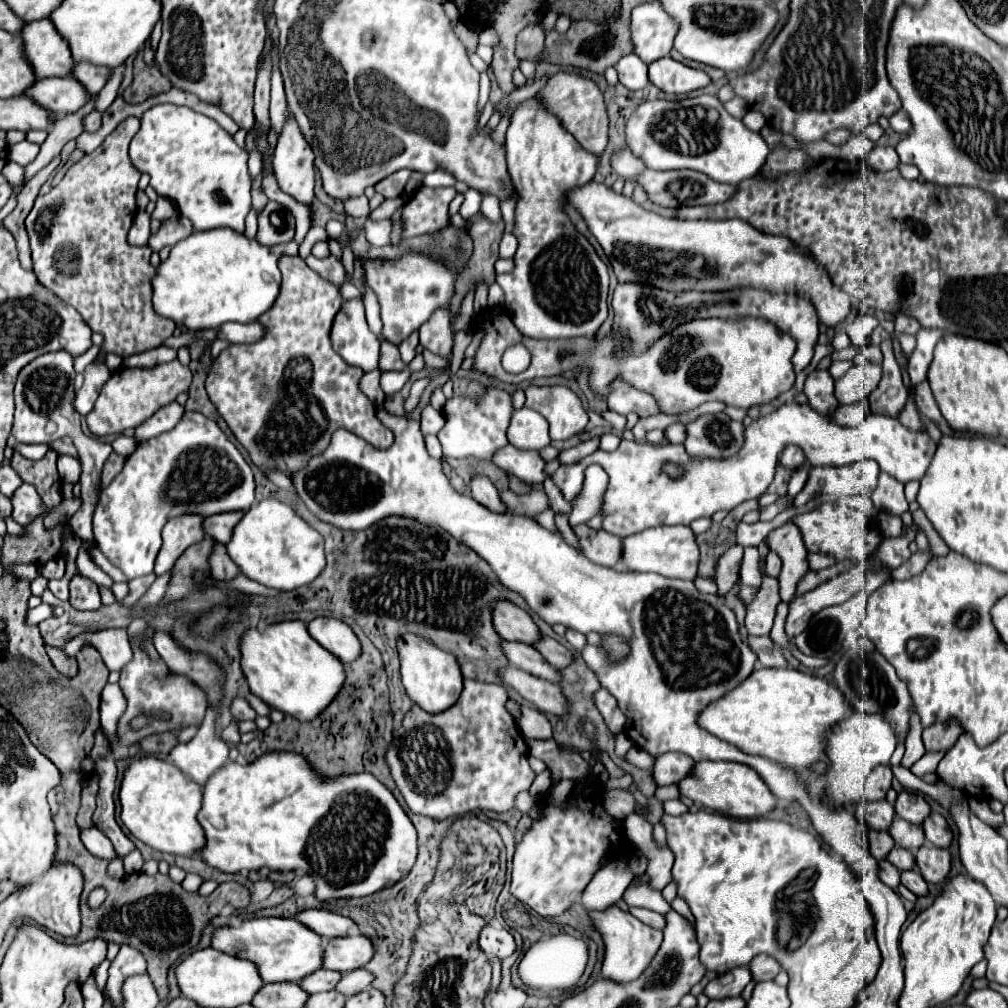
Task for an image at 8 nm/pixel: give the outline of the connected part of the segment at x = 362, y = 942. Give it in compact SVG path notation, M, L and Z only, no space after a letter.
M363 934L335 938L327 942L323 968L337 972L351 972L363 968L373 958L373 942Z

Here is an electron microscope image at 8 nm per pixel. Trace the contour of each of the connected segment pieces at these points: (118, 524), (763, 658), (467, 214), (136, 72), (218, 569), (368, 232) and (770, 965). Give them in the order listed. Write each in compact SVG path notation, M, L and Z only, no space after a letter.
M185 412L181 422L151 440L139 442L137 450L125 460L119 476L101 492L93 518L103 518L103 554L119 566L127 580L147 576L153 572L157 552L161 548L161 528L171 516L177 514L201 514L211 516L231 510L249 510L255 502L255 478L251 466L241 452L229 442L223 430L199 412Z
M749 636L749 646L757 654L759 662L767 668L787 668L787 660L775 646L771 636Z
M467 190L463 196L465 196L465 200L463 200L463 204L461 204L459 214L467 220L467 218L471 218L473 214L477 214L480 211L482 196L474 190Z
M139 52L133 62L133 84L125 88L123 98L127 102L143 102L157 92L167 92L169 88L171 84L167 84L167 78L161 76L155 66L145 66L143 52Z
M219 542L213 544L209 568L211 568L213 578L217 578L217 580L231 580L239 572L237 566L235 566L235 562L231 562L231 558L227 554L227 548L223 544L219 544Z
M366 219L364 223L365 236L371 246L383 247L391 244L391 232L393 223L391 220L373 222Z
M761 954L761 956L755 956L755 960L751 960L749 970L753 974L753 980L757 980L757 982L773 980L781 972L781 964L773 956Z

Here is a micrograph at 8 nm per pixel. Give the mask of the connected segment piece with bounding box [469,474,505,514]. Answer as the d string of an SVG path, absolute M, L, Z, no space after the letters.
M473 474L471 482L469 482L469 490L471 490L471 496L479 504L485 504L485 508L489 508L493 512L499 512L499 514L505 512L497 488L493 486L493 482L485 474Z

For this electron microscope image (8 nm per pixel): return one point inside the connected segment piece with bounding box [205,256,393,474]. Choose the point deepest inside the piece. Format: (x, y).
(283, 397)

